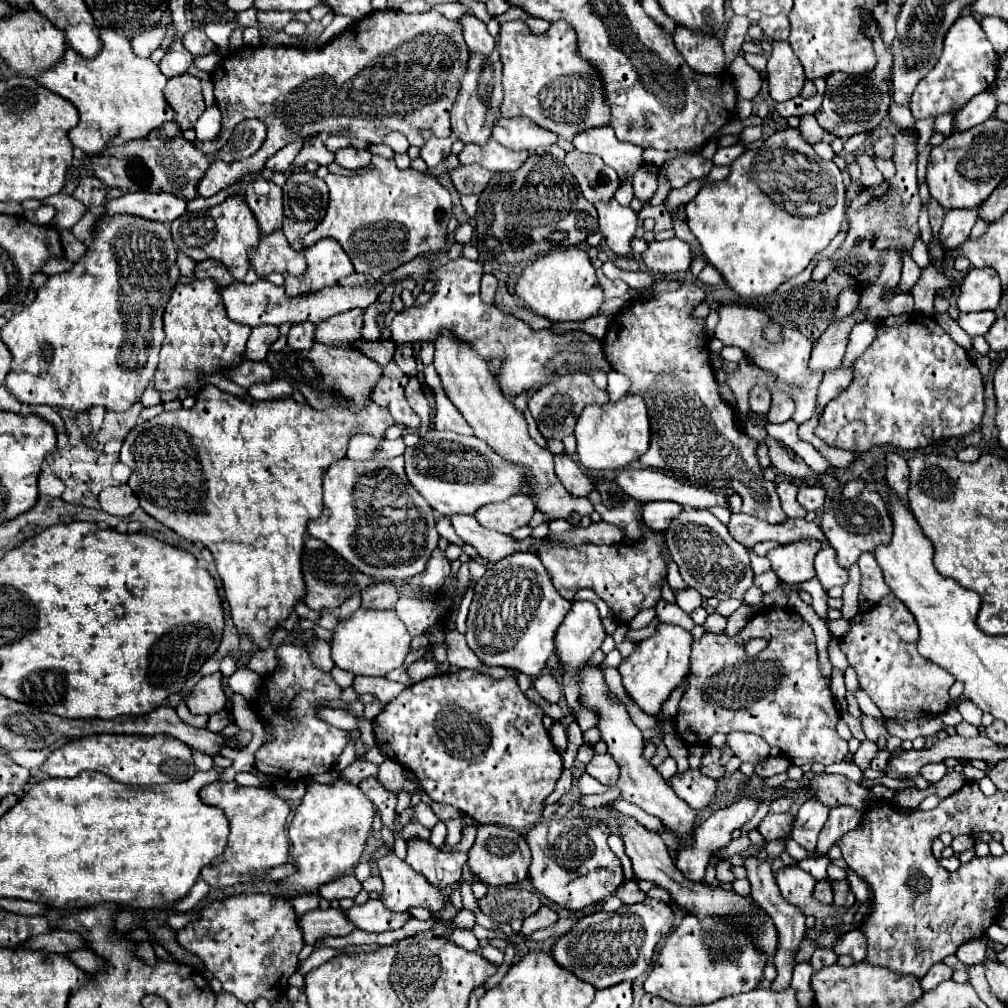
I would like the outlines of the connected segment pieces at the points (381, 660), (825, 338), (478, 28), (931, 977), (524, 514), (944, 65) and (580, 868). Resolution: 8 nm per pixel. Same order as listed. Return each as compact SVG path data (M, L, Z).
M360 607L350 619L338 623L332 641L332 659L336 667L354 675L384 677L388 671L402 667L410 651L410 641L412 637L408 635L406 625L394 611L368 611Z
M858 309L852 311L850 317L846 317L844 321L830 325L818 339L816 347L812 349L812 357L810 357L810 369L814 371L834 371L834 367L840 365L842 355L846 351L848 345L848 337L850 331L856 323L860 323L862 313L858 313Z
M464 17L462 25L464 25L464 39L466 39L470 53L478 51L482 55L490 55L490 51L494 51L496 41L486 31L486 25L482 21L478 21L476 17Z
M936 963L936 965L934 965L934 967L920 979L920 987L922 987L922 991L930 991L930 989L934 989L938 983L950 979L952 973L954 973L954 971L952 971L950 967L946 967L944 963Z
M514 495L504 503L490 503L476 511L476 521L498 533L512 533L514 529L528 525L534 513L534 503L528 495Z
M974 15L958 17L958 23L950 27L944 39L944 49L934 65L934 69L916 85L910 111L916 119L926 117L940 117L944 113L950 113L952 117L956 111L960 111L974 95L988 91L996 81L998 71L998 53L994 47L990 47L990 41L986 39L986 33L982 31L980 21Z
M584 817L542 819L530 831L522 833L532 851L528 881L534 891L570 911L580 911L608 899L624 883L620 859L606 843L610 833L612 829L604 821L590 825Z

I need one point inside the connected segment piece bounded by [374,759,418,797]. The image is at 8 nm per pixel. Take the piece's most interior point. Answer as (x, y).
(391, 775)

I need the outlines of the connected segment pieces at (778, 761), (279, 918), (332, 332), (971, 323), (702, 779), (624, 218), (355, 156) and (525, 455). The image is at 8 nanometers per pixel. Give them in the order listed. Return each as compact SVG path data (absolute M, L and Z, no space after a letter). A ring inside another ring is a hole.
M772 755L764 765L756 769L756 775L760 777L772 777L778 773L786 773L790 769L790 761L784 755Z
M240 893L222 901L210 901L202 905L196 915L198 917L184 929L176 931L176 943L202 959L204 967L220 981L222 991L234 995L242 1003L252 1003L258 997L274 1001L286 993L288 977L298 969L298 953L304 947L304 939L302 931L298 931L298 915L284 895Z
M350 309L316 325L316 341L356 347L362 341L362 309Z
M982 311L982 313L962 313L958 319L958 325L970 335L970 337L978 337L978 335L986 335L990 331L990 327L996 321L996 313L994 311Z
M686 769L684 773L676 773L670 781L674 793L684 799L692 809L710 807L716 795L716 781L702 775L700 769Z
M616 201L612 203L596 203L598 209L598 223L600 223L600 233L606 239L608 249L618 255L618 257L630 257L632 247L630 241L636 231L636 213L630 207L622 207ZM610 231L612 241L610 241Z
M354 147L336 151L336 163L340 167L344 167L344 169L350 169L350 171L358 171L358 169L368 167L370 165L370 159L372 159L372 153L370 151L358 151Z
M446 331L440 335L440 339L434 343L434 347L436 347L434 367L442 379L444 393L456 405L456 409L464 415L468 425L474 429L474 435L484 439L504 459L530 467L530 471L534 475L534 481L530 483L530 487L538 495L536 507L554 519L568 517L572 511L576 511L578 515L592 513L594 505L588 499L572 499L566 493L566 489L558 483L558 479L554 475L554 455L548 449L542 449L530 437L524 413L520 409L516 409L510 399L502 397L484 359L478 359L478 355L474 353L474 349L468 347L468 343L456 341Z

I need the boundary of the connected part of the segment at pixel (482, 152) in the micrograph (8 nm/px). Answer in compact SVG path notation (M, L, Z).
M490 139L486 147L478 147L472 143L464 145L458 159L462 165L476 163L492 173L498 173L498 171L518 169L528 159L528 151L510 151L510 149L502 147L498 141Z

